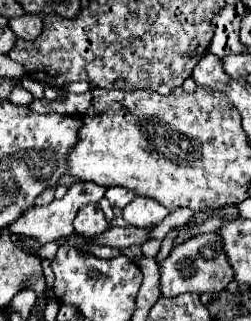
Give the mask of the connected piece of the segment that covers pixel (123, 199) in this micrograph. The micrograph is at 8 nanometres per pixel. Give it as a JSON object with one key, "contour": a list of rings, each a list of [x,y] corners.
{"contour":[[[109,187],[107,189],[107,199],[109,199],[111,207],[123,209],[129,201],[135,199],[135,193],[131,193],[131,189],[127,189],[127,187]]]}

